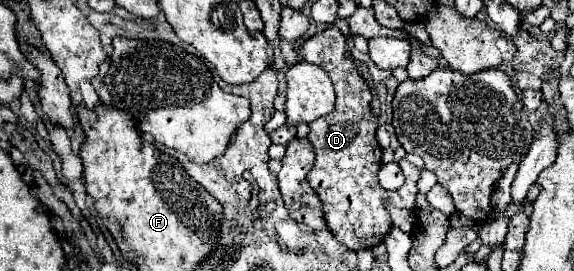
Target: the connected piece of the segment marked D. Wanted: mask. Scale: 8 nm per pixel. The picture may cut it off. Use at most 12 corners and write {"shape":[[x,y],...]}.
{"shape":[[338,26],[300,48],[328,72],[334,110],[310,124],[308,182],[356,252],[414,208],[420,172],[380,186],[372,94]]}

